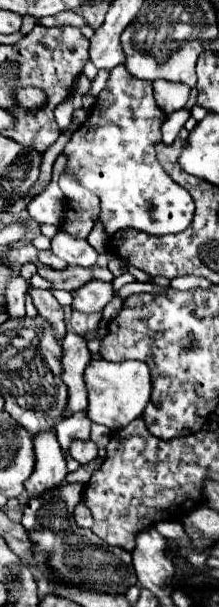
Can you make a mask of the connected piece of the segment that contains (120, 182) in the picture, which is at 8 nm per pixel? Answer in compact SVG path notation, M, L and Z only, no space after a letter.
M125 64L111 70L107 86L97 96L89 118L77 128L65 146L67 168L85 188L101 200L99 218L107 234L121 228L135 228L147 234L169 234L185 230L195 212L193 198L179 188L157 160L157 144L161 142L163 110L155 104L153 84L131 76Z

